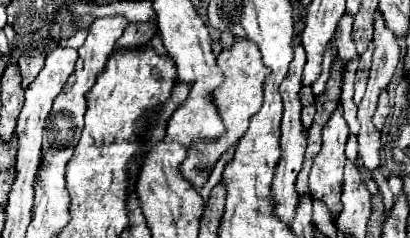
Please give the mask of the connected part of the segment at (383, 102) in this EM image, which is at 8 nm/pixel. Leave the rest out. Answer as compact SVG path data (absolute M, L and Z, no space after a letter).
M384 89L378 97L378 107L376 107L376 113L374 113L374 125L382 131L384 127L384 121L388 117L388 111L390 111L390 103L388 103L388 91Z

